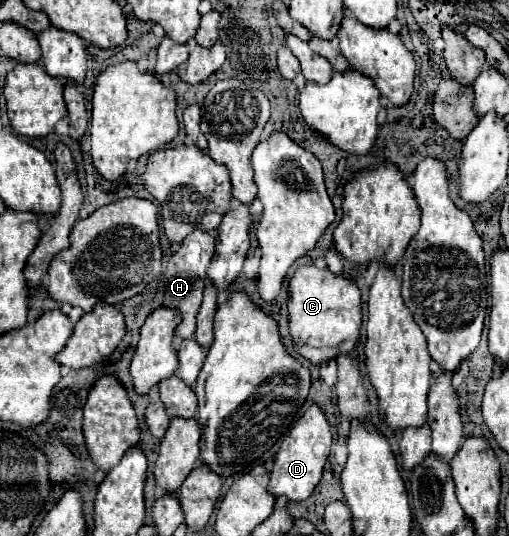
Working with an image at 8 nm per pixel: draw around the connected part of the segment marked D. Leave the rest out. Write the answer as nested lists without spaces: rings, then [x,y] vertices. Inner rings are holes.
[[[314,404],[294,424],[294,428],[284,438],[278,454],[274,456],[274,466],[270,470],[268,492],[272,496],[276,496],[276,498],[278,496],[286,496],[290,502],[306,500],[314,492],[314,488],[318,486],[318,482],[322,478],[322,470],[324,470],[326,458],[330,454],[330,446],[332,446],[330,426],[326,422],[324,412]]]

